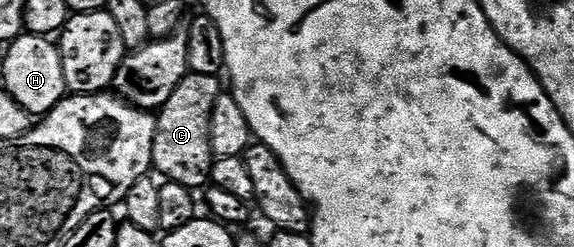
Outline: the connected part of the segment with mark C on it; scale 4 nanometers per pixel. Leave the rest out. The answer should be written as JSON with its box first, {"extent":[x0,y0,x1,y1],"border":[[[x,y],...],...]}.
{"extent":[152,73,222,189],"border":[[[190,73],[170,93],[170,101],[156,115],[156,132],[152,150],[152,166],[164,174],[165,180],[189,189],[209,186],[214,156],[210,143],[210,117],[222,93],[221,80],[206,73]]]}

